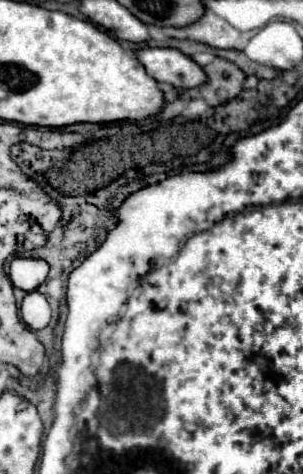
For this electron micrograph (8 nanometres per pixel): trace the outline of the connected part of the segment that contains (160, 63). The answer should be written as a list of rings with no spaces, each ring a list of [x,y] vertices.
[[[141,48],[137,52],[137,60],[157,82],[165,82],[175,88],[197,88],[207,82],[205,70],[175,48]]]

